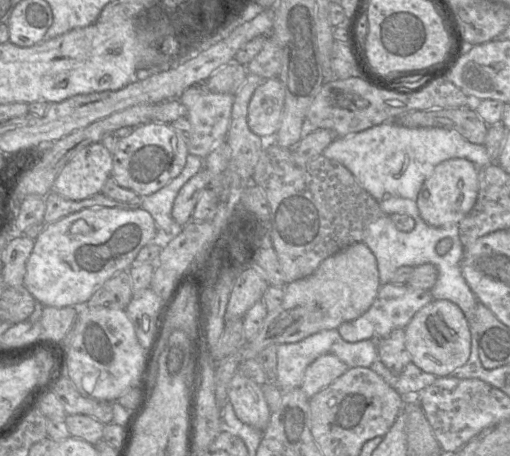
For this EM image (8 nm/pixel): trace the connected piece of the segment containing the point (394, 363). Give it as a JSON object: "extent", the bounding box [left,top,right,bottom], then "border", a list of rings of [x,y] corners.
{"extent":[377,328,411,374],"border":[[[398,328],[383,337],[377,346],[379,360],[393,373],[399,374],[411,362],[405,346],[405,331]]]}

